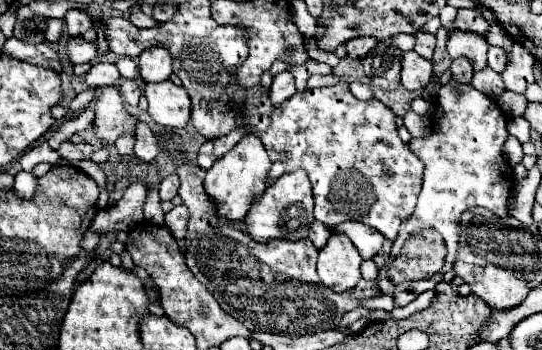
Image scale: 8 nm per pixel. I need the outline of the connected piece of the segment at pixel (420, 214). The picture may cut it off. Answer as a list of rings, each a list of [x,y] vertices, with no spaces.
[[[451,78],[441,86],[437,104],[443,114],[437,122],[433,122],[433,130],[423,138],[411,138],[409,142],[411,152],[415,152],[415,156],[419,156],[419,160],[425,164],[425,178],[417,206],[411,218],[403,222],[401,232],[393,242],[393,254],[401,250],[403,242],[413,232],[419,232],[427,226],[437,228],[447,244],[447,263],[443,266],[444,271],[436,275],[444,275],[446,267],[450,267],[457,256],[459,240],[455,240],[455,224],[459,224],[461,212],[473,206],[483,206],[493,214],[507,218],[507,198],[513,186],[513,176],[511,166],[503,156],[503,144],[509,136],[509,118],[503,114],[503,110],[499,110],[499,104],[491,96],[475,90],[471,84],[459,86]]]

